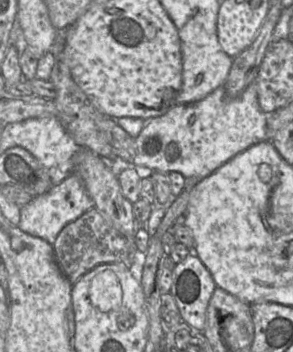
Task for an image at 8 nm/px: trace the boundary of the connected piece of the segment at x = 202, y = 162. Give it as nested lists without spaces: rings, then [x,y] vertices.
[[[256,81],[252,82],[241,95],[234,98],[227,94],[224,85],[219,86],[197,102],[176,104],[164,115],[145,120],[148,122],[135,139],[136,154],[133,168],[163,173],[179,172],[186,179],[201,180],[238,153],[267,140],[267,118],[268,116],[261,110],[258,102]]]

